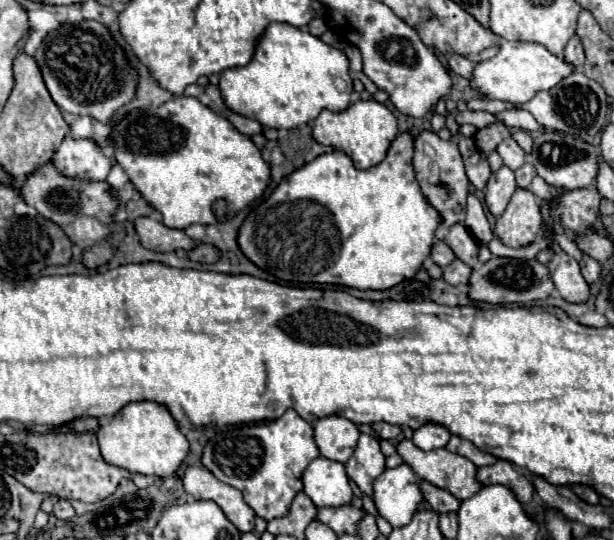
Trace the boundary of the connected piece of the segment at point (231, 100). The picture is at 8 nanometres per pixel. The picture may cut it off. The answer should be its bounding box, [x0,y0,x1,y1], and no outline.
[220,23,352,129]

